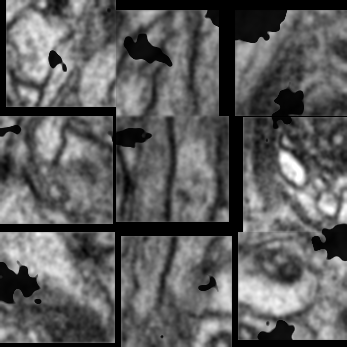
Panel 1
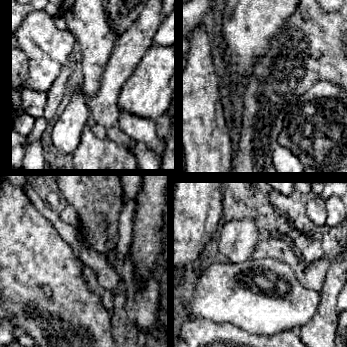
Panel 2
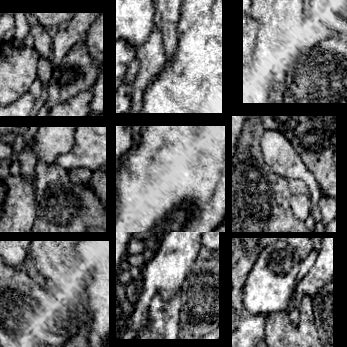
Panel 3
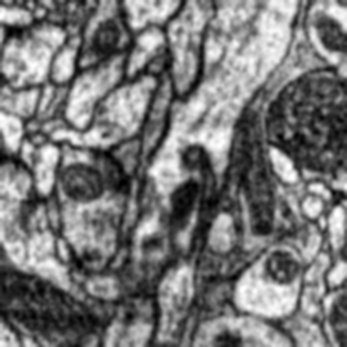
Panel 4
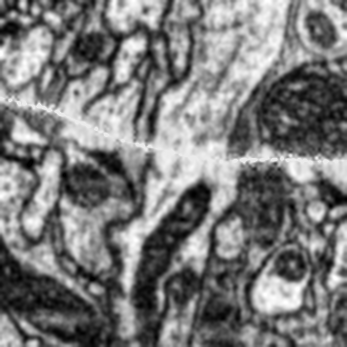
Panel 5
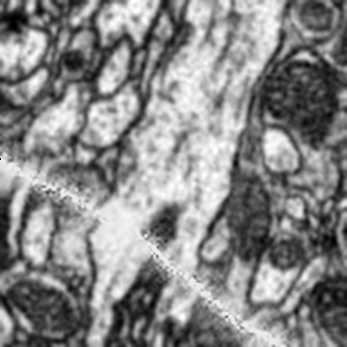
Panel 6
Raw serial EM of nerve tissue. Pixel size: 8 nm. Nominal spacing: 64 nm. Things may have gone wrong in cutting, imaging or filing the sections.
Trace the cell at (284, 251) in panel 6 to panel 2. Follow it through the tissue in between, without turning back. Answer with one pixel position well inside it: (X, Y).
(262, 297)

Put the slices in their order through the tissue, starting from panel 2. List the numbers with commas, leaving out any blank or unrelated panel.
2, 1, 4, 5, 3, 6

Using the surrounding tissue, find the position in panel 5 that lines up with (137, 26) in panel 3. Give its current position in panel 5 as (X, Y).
(146, 22)

